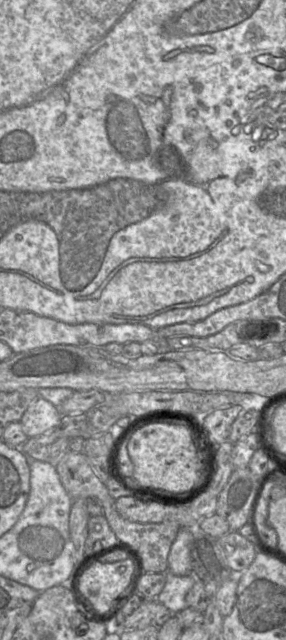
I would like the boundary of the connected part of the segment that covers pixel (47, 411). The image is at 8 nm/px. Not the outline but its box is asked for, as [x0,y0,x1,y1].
[19,397,62,438]

